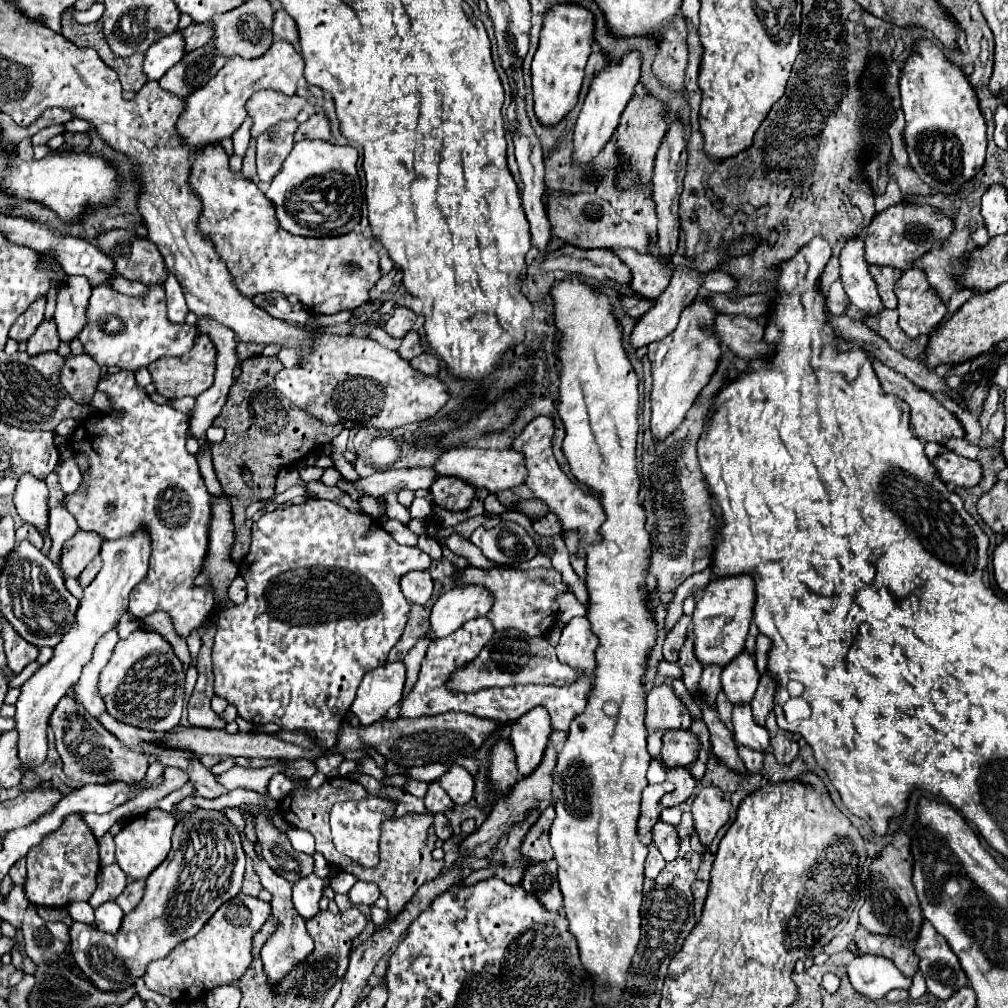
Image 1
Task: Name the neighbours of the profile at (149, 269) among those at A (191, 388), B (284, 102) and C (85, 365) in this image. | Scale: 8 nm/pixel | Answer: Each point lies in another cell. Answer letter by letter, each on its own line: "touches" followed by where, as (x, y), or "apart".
A: apart
B: apart
C: apart

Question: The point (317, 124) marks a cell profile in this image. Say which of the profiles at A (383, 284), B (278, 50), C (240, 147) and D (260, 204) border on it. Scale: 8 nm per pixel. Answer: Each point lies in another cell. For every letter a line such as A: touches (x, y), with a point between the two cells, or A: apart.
A: apart
B: apart
C: apart
D: apart

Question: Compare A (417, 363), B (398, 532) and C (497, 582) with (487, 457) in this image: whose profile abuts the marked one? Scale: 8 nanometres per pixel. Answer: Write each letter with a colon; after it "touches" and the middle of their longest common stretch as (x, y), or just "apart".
A: apart
B: apart
C: apart

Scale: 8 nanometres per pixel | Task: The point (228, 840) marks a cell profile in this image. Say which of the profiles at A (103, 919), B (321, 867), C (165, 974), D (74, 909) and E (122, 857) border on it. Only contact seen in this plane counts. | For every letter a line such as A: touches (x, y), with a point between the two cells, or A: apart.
A: touches (111, 933)
B: apart
C: touches (191, 936)
D: touches (82, 921)
E: touches (170, 849)

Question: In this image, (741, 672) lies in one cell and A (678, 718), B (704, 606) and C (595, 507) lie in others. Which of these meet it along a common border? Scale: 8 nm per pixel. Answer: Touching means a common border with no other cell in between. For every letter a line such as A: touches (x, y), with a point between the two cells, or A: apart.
A: apart
B: touches (734, 659)
C: apart

